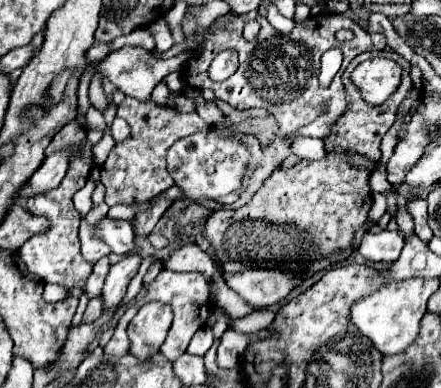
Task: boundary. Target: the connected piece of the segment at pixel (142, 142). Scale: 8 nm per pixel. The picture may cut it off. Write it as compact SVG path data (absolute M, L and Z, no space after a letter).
M124 97L124 101L118 105L116 117L126 119L130 127L128 139L122 143L116 143L110 151L108 159L104 161L100 175L102 183L106 187L104 201L112 207L118 203L124 205L142 205L162 193L164 189L174 185L174 179L166 171L166 151L170 145L174 145L180 137L188 137L194 133L200 133L202 129L210 129L198 113L180 113L176 109L164 109L156 103L148 101L136 101L132 97Z

